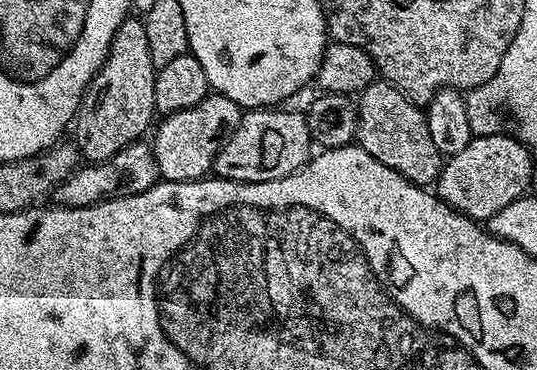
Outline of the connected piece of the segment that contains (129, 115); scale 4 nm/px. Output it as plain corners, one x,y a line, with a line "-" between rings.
125,19
119,30
115,30
107,58
90,82
75,113
75,147
89,162
111,158
111,154
142,139
146,135
144,132
148,133
154,123
157,69
151,62
145,25
140,19
133,19

